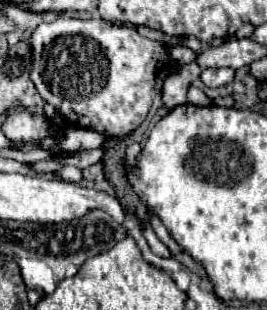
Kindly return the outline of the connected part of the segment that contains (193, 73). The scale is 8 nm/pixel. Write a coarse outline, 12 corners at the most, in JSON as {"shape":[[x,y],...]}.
{"shape":[[195,62],[184,65],[162,86],[164,108],[186,102],[192,80],[200,76]]}

